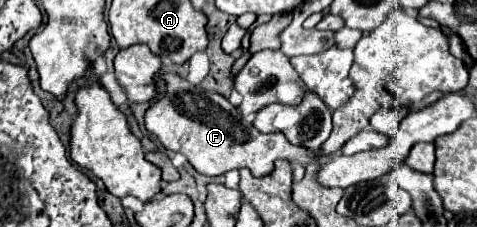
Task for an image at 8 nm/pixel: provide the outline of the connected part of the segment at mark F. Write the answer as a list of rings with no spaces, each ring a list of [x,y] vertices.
[[[165,73],[165,97],[153,101],[145,113],[145,127],[153,133],[161,145],[169,151],[183,153],[189,163],[203,175],[223,175],[231,169],[247,167],[255,177],[269,175],[277,159],[301,161],[303,165],[313,163],[315,153],[305,147],[291,145],[285,135],[261,133],[251,123],[241,119],[241,113],[229,103],[229,99],[219,93],[203,91],[191,85],[177,73]]]

